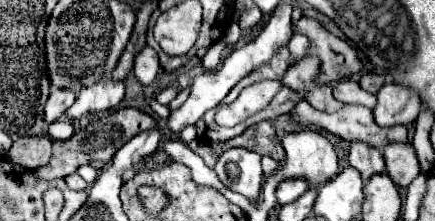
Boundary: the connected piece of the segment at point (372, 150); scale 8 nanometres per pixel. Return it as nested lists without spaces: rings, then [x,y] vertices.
[[[353,141],[349,151],[349,163],[355,167],[363,181],[369,181],[371,175],[385,171],[385,161],[381,157],[381,151],[371,145],[363,145],[363,141]]]

